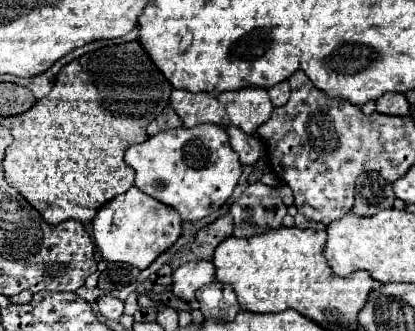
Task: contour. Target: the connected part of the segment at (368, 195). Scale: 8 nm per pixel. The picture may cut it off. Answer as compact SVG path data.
M378 172L360 174L354 190L354 206L352 214L358 216L374 216L380 210L392 208L396 196L392 192L392 184L380 178Z

